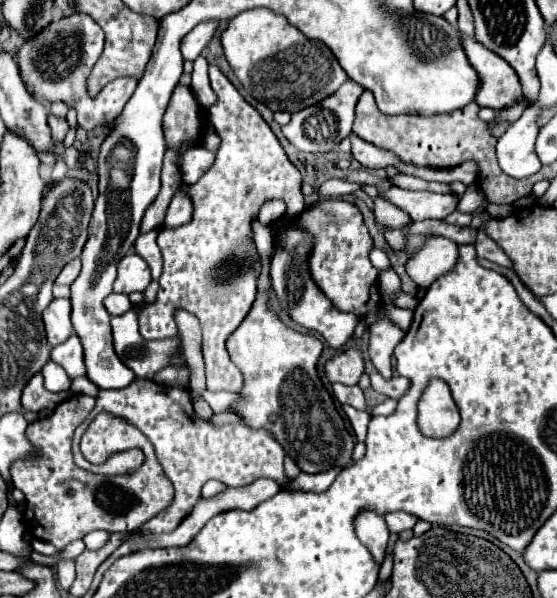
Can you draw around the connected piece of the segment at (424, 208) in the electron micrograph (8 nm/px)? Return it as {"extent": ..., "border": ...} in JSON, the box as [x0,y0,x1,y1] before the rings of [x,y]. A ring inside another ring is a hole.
{"extent":[384,187,458,221],"border":[[[390,187],[384,191],[384,199],[406,211],[412,221],[426,221],[426,219],[444,219],[450,215],[456,205],[458,197],[430,193],[430,191],[408,191],[400,187]]]}

